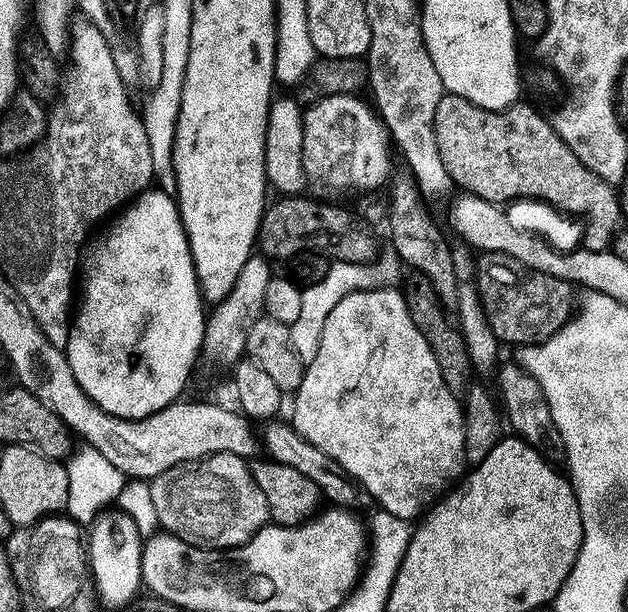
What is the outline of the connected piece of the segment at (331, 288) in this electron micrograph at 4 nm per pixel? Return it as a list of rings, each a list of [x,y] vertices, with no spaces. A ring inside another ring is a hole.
[[[381,253],[375,262],[333,261],[329,265],[326,276],[322,276],[322,280],[303,287],[302,313],[298,315],[298,320],[292,322],[290,329],[294,340],[294,352],[298,352],[298,356],[305,364],[314,360],[316,343],[322,336],[324,318],[330,316],[330,312],[334,312],[334,304],[338,304],[338,300],[342,300],[347,294],[355,290],[383,290],[395,287],[401,281],[402,263],[395,253],[387,253]],[[396,281],[398,282],[396,283]]]

